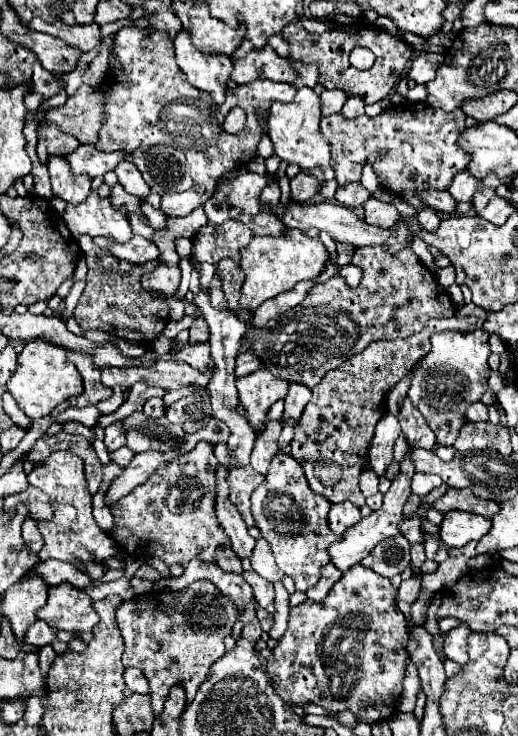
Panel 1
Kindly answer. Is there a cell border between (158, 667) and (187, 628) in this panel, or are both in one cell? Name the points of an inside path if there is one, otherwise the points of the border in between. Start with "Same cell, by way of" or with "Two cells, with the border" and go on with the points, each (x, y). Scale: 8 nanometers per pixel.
Same cell, by way of (179, 630)

